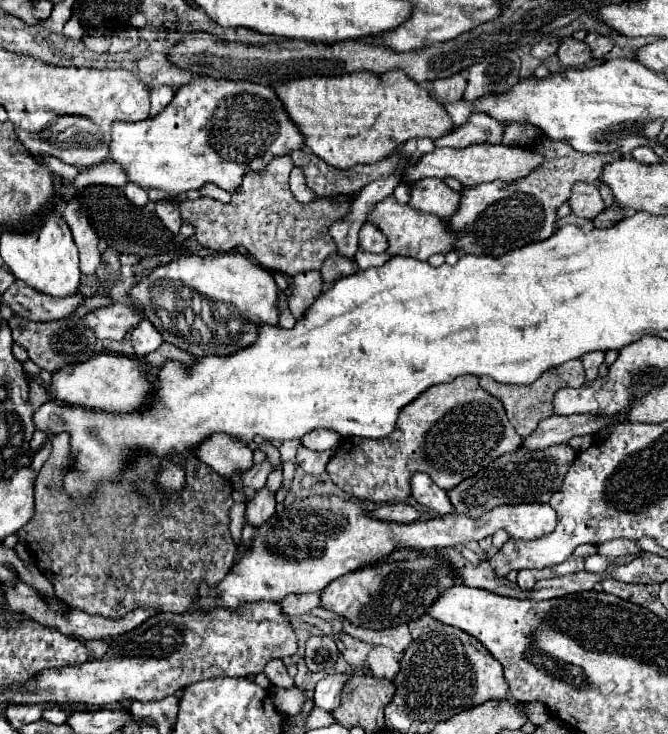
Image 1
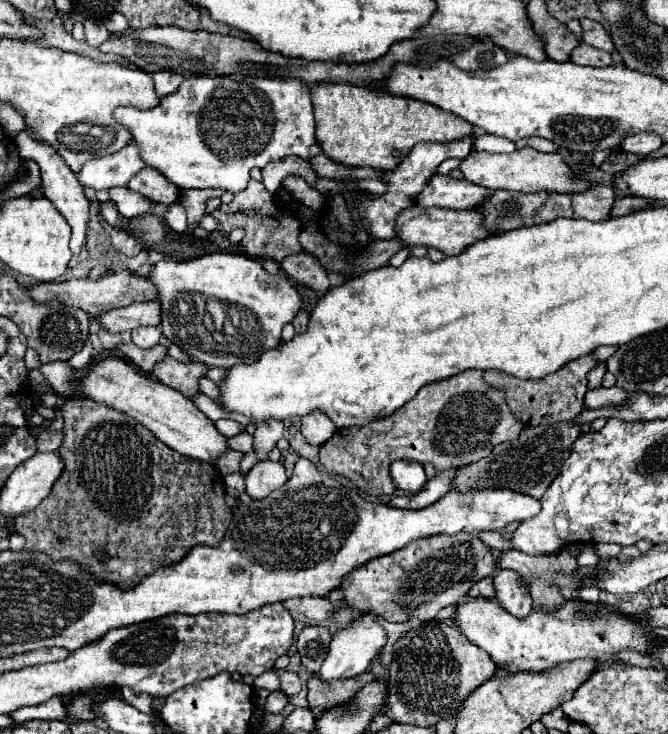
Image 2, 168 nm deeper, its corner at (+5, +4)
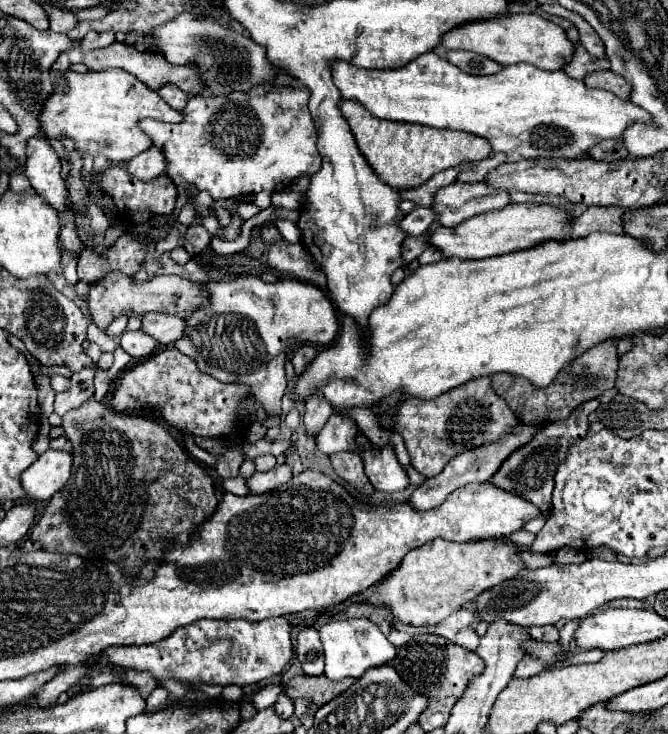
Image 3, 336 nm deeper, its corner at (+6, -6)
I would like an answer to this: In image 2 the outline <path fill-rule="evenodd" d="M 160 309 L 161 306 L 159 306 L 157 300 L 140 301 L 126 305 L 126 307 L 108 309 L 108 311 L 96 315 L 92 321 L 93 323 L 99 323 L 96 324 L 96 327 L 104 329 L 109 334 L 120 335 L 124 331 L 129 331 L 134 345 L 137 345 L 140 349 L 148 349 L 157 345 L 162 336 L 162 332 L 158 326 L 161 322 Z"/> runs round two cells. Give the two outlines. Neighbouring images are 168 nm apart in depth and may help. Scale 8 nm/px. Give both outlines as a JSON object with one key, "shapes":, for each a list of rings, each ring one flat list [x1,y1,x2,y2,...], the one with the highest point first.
{"shapes":[[[157,300,140,301,126,307,108,309,96,315,92,321,99,323,96,327,104,329,106,333,120,335,137,327,160,325,160,309]],[[141,326,131,330,132,342,140,349,148,349,159,343,162,332,159,326]]]}

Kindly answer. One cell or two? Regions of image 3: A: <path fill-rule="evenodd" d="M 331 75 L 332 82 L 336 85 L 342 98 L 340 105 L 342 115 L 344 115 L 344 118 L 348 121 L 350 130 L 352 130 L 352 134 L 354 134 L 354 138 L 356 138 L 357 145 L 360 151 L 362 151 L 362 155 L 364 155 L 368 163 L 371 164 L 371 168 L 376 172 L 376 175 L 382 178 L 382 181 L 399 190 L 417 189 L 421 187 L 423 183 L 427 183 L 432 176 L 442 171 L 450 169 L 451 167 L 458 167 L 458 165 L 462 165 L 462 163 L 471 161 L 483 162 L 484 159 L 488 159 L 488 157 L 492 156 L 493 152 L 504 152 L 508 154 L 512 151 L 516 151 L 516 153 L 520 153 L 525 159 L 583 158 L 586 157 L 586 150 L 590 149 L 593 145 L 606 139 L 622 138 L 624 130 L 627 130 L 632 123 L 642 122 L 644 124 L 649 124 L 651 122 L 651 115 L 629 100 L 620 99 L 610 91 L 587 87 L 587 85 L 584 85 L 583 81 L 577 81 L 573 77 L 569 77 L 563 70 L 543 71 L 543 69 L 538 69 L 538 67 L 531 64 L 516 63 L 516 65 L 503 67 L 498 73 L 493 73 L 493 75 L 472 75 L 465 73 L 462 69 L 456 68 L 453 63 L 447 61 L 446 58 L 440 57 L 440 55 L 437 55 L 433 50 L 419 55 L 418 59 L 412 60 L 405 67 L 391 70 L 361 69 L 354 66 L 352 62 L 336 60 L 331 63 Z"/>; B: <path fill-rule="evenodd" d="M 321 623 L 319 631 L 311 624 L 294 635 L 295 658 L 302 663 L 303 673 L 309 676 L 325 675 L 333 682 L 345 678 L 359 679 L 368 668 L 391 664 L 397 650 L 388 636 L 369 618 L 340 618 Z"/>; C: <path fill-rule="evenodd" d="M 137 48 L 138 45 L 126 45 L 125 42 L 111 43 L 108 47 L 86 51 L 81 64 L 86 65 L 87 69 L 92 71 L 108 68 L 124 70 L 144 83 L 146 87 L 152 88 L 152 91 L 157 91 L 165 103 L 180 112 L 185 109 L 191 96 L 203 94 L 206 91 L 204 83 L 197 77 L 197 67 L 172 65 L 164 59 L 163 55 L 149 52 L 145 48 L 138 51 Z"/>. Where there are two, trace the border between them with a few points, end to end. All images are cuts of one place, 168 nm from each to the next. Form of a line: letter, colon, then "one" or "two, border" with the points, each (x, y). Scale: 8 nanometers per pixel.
A: two, border (342, 99), (359, 102), (376, 117), (472, 132), (483, 137), (493, 151)
B: two, border (319, 631), (319, 641), (324, 660), (324, 674)
C: two, border (157, 91), (165, 84), (171, 83), (184, 90), (190, 96)

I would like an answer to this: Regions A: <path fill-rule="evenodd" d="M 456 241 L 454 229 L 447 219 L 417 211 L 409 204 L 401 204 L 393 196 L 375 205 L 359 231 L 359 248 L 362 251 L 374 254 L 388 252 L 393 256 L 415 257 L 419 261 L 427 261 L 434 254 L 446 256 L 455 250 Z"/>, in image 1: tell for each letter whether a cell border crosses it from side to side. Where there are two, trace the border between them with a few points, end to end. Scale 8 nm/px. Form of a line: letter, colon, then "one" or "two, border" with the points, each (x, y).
A: two, border (367, 222), (377, 226), (386, 237), (387, 251)

